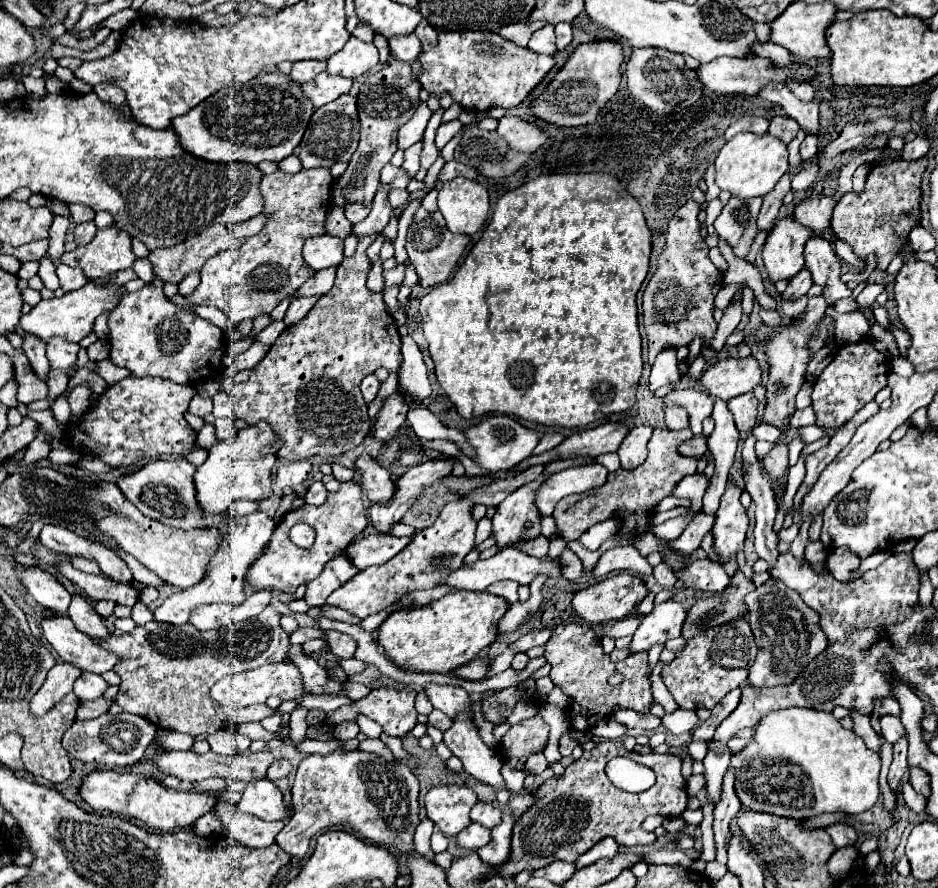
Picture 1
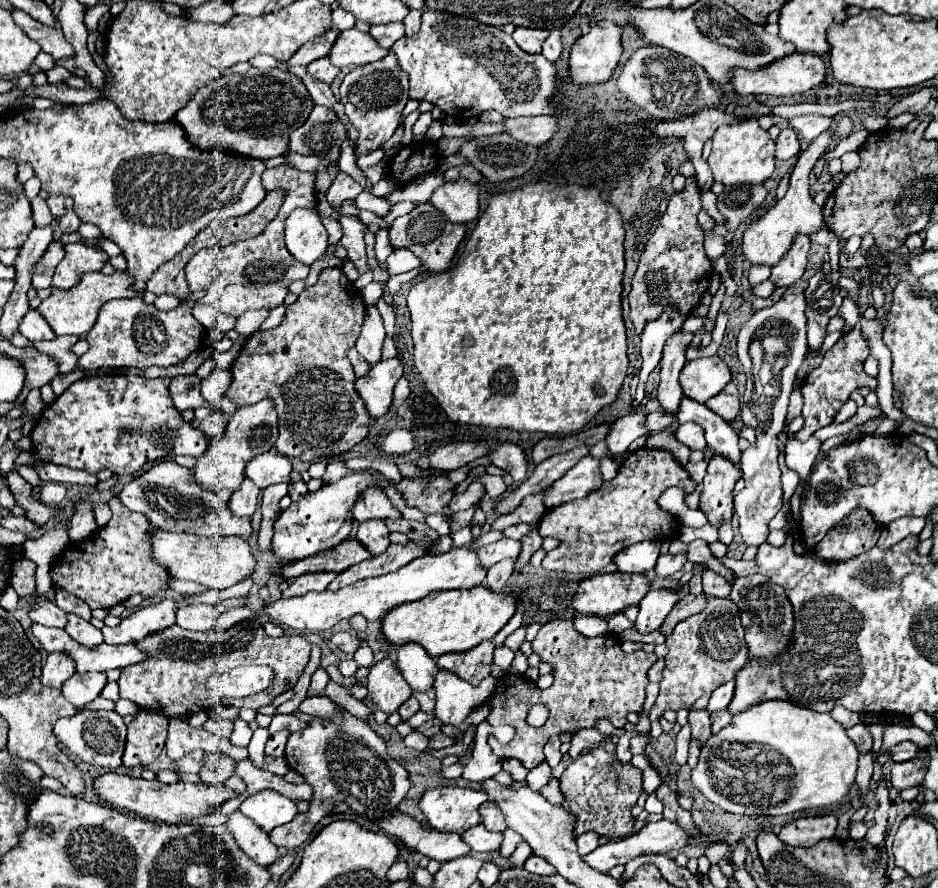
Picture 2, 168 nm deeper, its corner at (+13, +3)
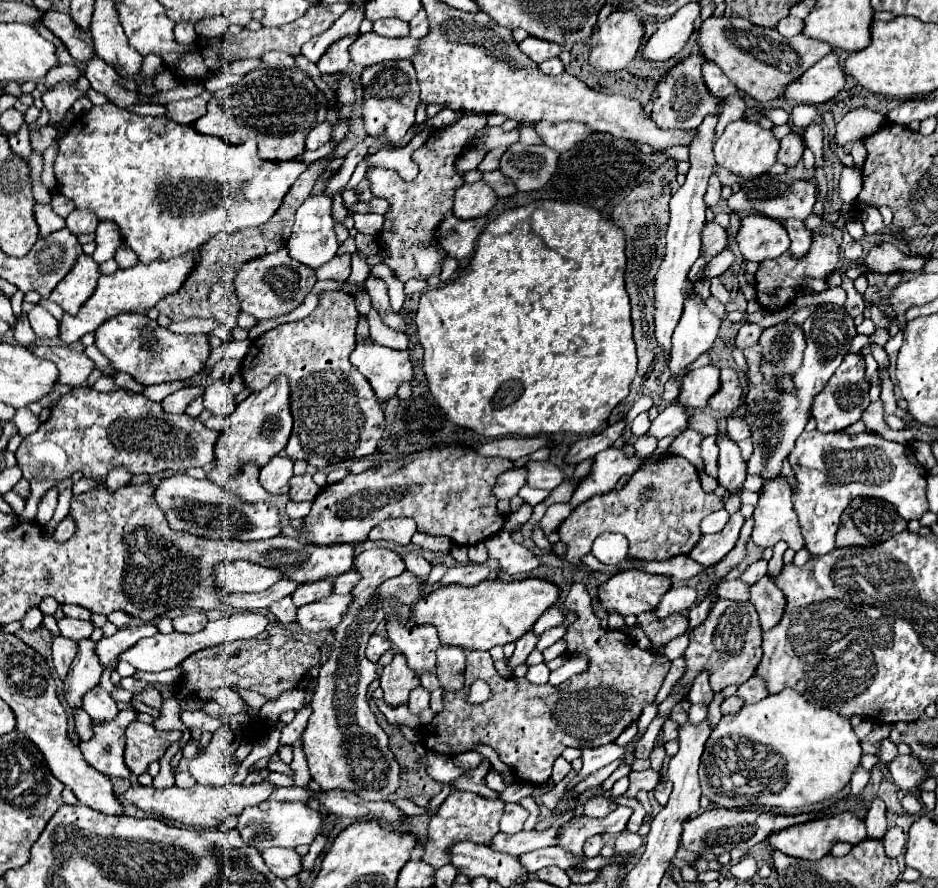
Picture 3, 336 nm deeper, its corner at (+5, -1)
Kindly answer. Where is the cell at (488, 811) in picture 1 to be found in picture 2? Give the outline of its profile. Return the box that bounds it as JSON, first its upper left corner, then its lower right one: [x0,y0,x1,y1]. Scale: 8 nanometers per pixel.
[480,801,506,831]

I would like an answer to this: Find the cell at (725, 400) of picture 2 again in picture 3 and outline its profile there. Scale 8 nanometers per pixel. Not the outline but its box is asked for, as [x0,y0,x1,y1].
[708,367,742,417]

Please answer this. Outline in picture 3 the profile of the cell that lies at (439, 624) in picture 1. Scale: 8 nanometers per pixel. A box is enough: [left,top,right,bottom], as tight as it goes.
[412,577,560,651]

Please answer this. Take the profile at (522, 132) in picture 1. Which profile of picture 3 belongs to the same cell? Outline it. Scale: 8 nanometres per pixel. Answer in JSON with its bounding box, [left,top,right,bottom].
[534,121,596,153]

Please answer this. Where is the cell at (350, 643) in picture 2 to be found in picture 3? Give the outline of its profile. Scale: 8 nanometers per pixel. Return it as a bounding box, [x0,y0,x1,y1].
[366,635,390,663]

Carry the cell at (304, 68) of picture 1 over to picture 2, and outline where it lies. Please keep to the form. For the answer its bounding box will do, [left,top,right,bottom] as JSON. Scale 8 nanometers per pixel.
[286,27,338,67]

